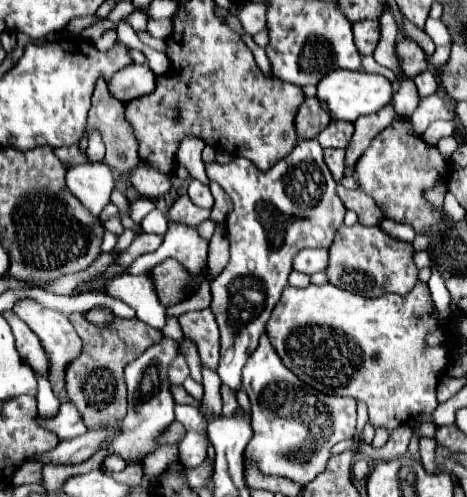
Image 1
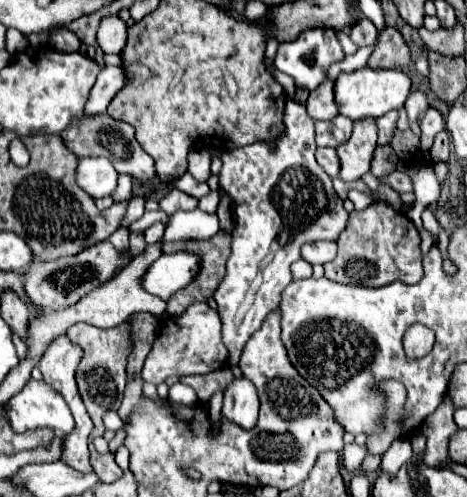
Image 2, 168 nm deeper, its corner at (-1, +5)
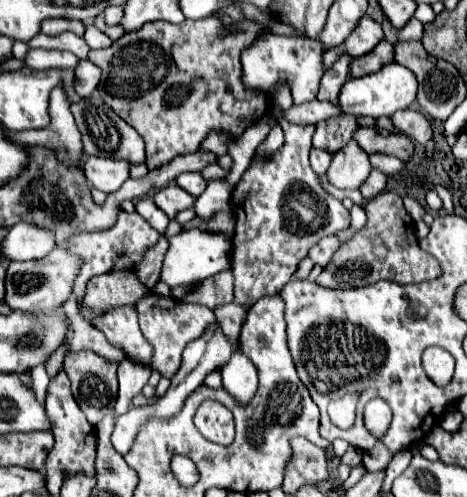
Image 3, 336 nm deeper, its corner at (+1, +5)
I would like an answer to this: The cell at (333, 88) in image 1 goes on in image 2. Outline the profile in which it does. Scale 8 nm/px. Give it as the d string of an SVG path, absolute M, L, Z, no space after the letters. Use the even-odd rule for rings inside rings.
M362 68L350 74L340 74L334 92L340 114L352 120L362 120L362 118L380 118L390 110L400 110L410 94L410 86L412 82L402 70Z

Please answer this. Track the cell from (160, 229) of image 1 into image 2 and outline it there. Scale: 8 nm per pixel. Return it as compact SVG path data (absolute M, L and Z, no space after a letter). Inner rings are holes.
M156 222L156 224L152 224L150 228L146 228L144 230L144 238L146 238L146 242L156 242L156 240L160 240L162 238L162 234L164 234L164 224L160 224L160 222Z

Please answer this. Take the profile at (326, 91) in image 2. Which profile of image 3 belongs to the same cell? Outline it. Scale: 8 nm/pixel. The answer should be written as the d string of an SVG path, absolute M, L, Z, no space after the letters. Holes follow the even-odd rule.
M340 58L330 70L324 72L316 100L328 100L328 102L336 104L340 86L348 80L348 74L350 74L350 58Z

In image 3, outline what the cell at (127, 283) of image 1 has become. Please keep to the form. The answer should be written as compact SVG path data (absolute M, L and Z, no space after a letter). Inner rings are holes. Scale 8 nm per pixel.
M194 228L170 238L170 246L162 262L160 282L166 282L170 288L192 286L196 282L202 282L214 276L216 272L228 266L230 266L230 240L226 240L226 236L218 236L218 234L210 234L210 232Z

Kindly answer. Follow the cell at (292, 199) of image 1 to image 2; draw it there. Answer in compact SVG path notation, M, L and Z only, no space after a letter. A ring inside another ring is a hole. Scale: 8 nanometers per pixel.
M288 100L284 110L284 134L274 140L274 146L270 142L254 142L244 148L222 152L220 186L234 202L236 226L232 230L232 256L226 264L228 272L218 286L214 300L218 302L218 314L222 318L224 344L230 350L230 364L238 364L248 338L258 330L266 314L278 308L282 290L292 282L290 264L300 258L302 244L316 240L338 240L338 234L346 228L348 212L344 210L344 202L334 192L332 178L318 166L314 152L314 120L306 114L302 104L292 100Z

